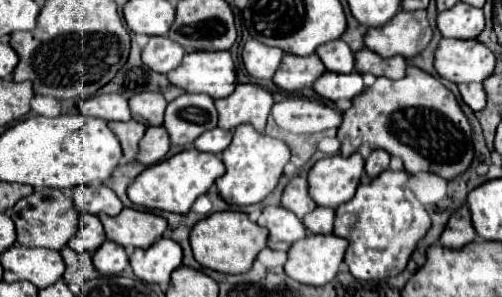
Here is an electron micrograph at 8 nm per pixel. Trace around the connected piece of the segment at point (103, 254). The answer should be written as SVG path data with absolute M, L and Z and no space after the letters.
M104 241L102 247L98 247L98 251L92 255L92 259L94 259L94 267L102 275L118 275L128 267L126 249L112 241Z

